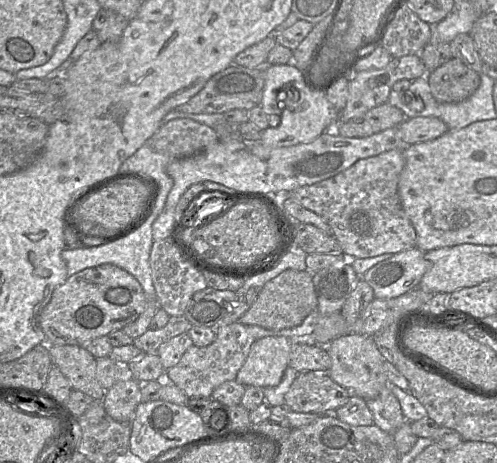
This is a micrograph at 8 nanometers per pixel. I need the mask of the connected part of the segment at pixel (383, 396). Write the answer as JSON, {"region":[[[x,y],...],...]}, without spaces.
{"region":[[[390,387],[382,390],[376,398],[363,400],[373,415],[374,424],[391,435],[407,421]]]}

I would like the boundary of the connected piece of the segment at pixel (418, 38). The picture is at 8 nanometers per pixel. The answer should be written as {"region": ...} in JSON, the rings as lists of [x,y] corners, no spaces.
{"region":[[[404,4],[389,23],[381,42],[393,58],[420,54],[432,42],[432,26],[423,22],[409,4]]]}

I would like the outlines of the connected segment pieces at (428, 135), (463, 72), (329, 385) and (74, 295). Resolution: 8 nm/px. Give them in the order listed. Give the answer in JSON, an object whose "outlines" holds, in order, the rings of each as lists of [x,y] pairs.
{"outlines":[[[[433,117],[406,118],[397,129],[404,145],[434,140],[449,131],[442,120]]],[[[453,57],[426,74],[430,91],[440,103],[458,103],[469,98],[480,85],[480,76]]],[[[303,371],[297,374],[285,394],[285,405],[293,412],[333,414],[338,408],[344,406],[350,397],[349,392],[333,381],[328,372]]],[[[110,263],[70,275],[52,294],[40,313],[40,326],[48,345],[81,345],[87,340],[122,330],[144,311],[147,296],[137,279]]]]}

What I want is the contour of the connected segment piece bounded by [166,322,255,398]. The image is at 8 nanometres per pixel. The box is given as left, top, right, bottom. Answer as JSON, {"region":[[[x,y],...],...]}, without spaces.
{"region":[[[239,322],[222,326],[215,333],[215,340],[210,345],[192,345],[184,352],[180,361],[166,371],[168,379],[188,398],[209,398],[219,385],[235,380],[255,341],[247,326]]]}

